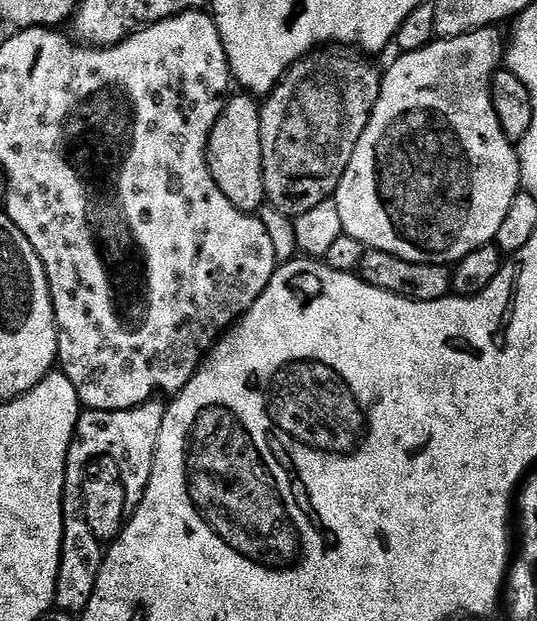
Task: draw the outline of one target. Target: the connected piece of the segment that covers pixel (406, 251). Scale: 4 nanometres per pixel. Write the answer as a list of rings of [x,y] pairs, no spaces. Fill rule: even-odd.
[[[484,26],[481,30],[473,30],[463,36],[434,40],[427,48],[397,56],[390,64],[389,71],[384,71],[379,100],[367,128],[363,128],[363,136],[359,136],[359,144],[355,144],[355,156],[351,156],[351,164],[347,164],[347,172],[343,172],[343,180],[339,180],[335,195],[344,234],[359,240],[368,249],[391,252],[391,256],[399,256],[403,260],[419,264],[440,266],[455,264],[463,260],[467,252],[475,252],[475,248],[488,246],[496,239],[503,219],[511,208],[511,200],[515,200],[521,190],[521,165],[517,152],[514,143],[507,140],[503,128],[499,128],[499,116],[495,116],[495,104],[491,100],[493,74],[503,62],[503,34],[501,38],[499,31],[500,29]]]

